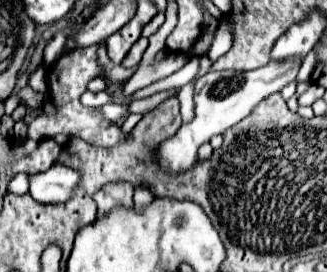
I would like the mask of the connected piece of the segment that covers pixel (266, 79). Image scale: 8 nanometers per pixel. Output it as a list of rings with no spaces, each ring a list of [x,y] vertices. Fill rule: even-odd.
[[[271,61],[265,67],[253,69],[253,71],[209,71],[205,77],[201,77],[195,85],[195,105],[197,115],[191,123],[183,125],[171,139],[163,141],[159,149],[155,151],[155,159],[161,163],[161,167],[169,173],[183,173],[191,169],[197,161],[197,149],[201,143],[209,141],[213,135],[225,133],[229,127],[245,119],[263,99],[267,99],[271,93],[281,91],[289,81],[295,79],[297,71],[301,67],[301,61]]]

